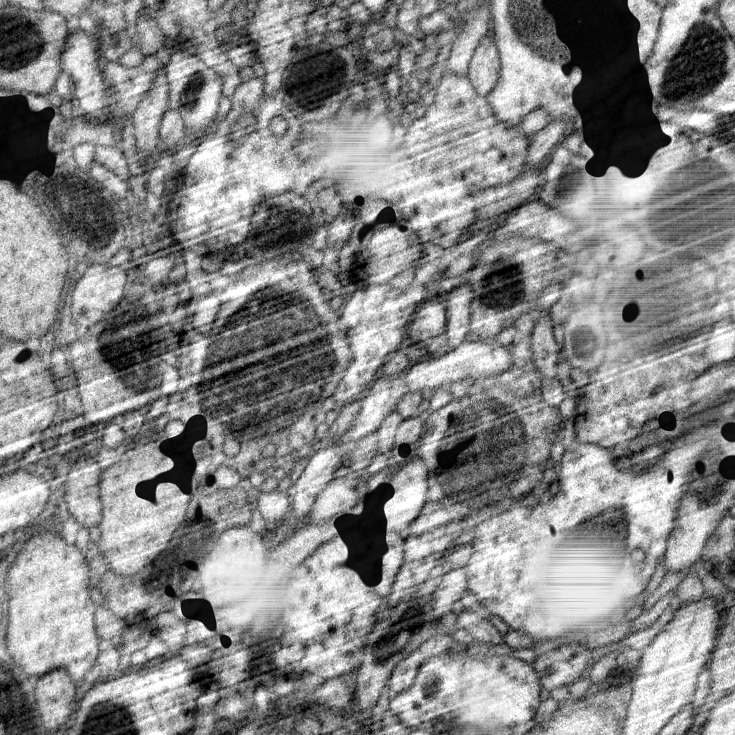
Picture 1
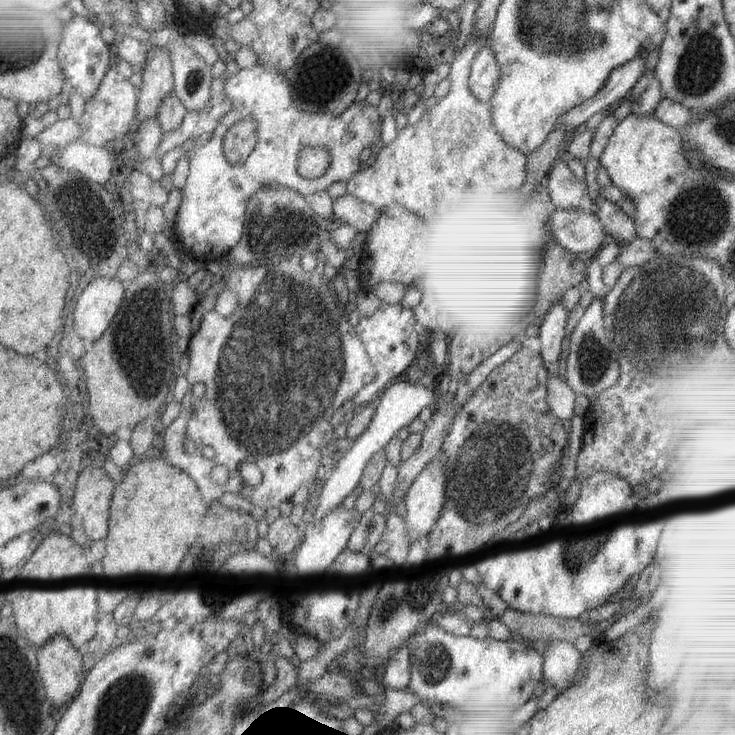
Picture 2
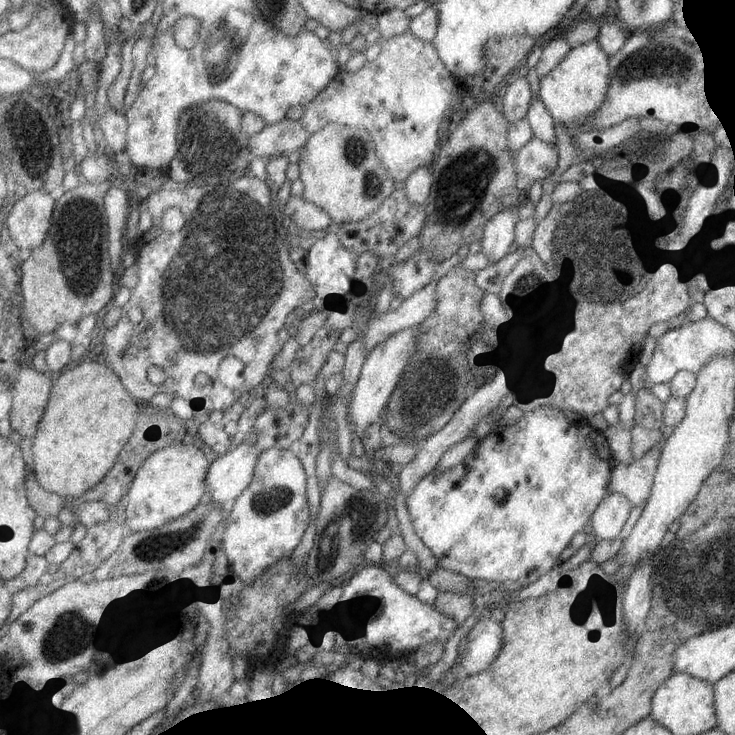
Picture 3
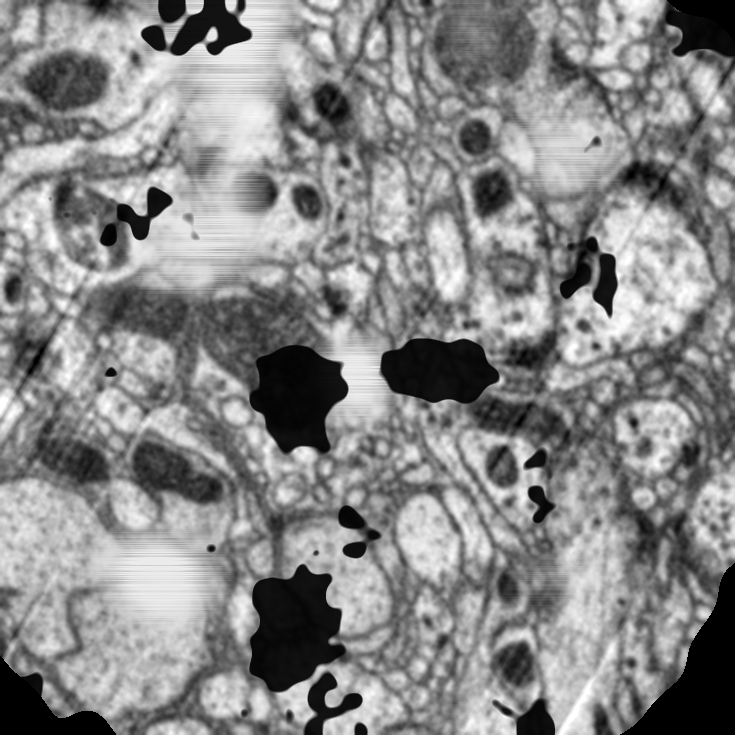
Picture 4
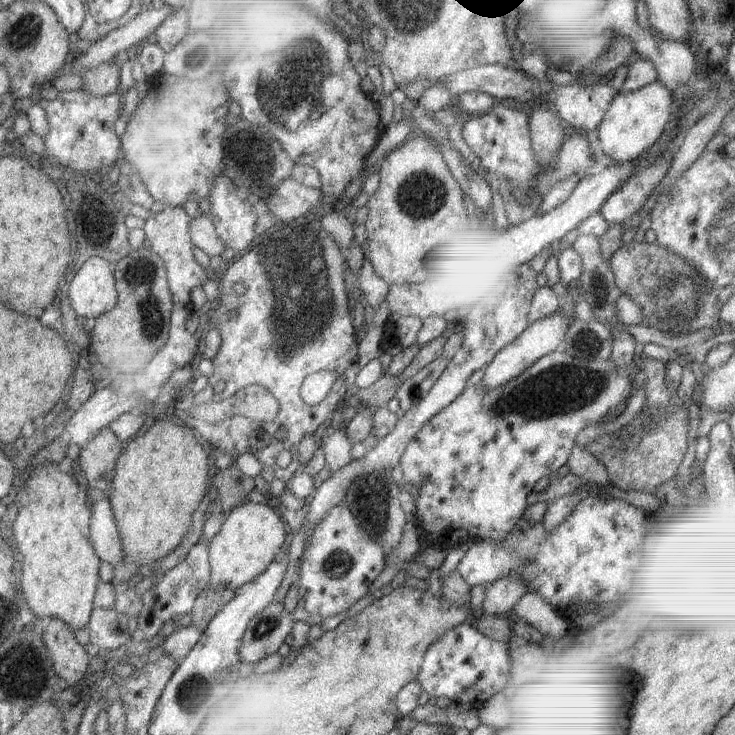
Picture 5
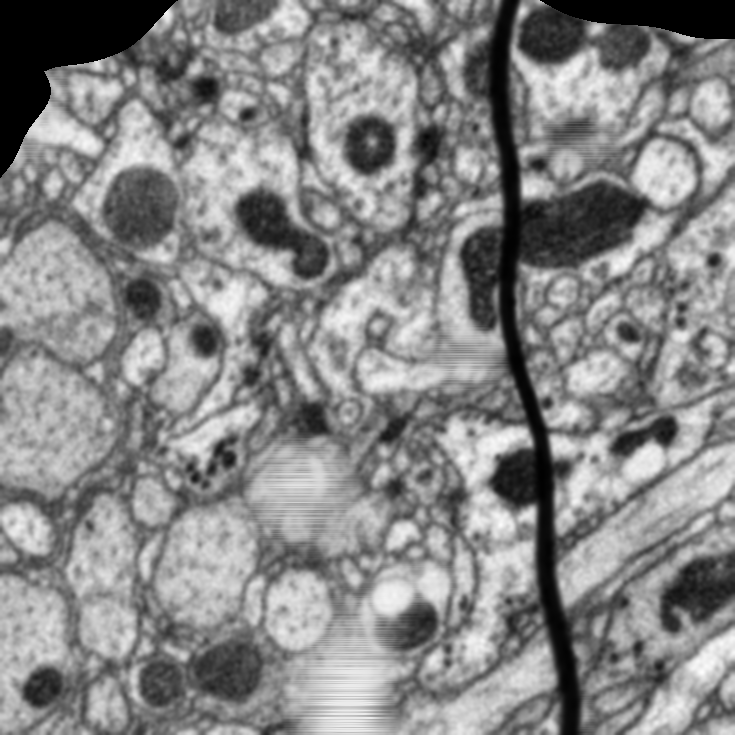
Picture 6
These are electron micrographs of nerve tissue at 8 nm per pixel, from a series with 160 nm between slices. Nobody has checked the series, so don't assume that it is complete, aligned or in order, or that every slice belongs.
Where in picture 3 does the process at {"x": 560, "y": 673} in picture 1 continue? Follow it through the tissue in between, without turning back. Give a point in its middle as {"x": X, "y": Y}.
{"x": 484, "y": 641}

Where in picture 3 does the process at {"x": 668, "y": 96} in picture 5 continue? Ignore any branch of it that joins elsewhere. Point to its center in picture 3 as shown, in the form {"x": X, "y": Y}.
{"x": 573, "y": 90}

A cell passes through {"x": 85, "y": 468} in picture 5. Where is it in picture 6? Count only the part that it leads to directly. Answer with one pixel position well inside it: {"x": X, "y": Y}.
{"x": 153, "y": 505}

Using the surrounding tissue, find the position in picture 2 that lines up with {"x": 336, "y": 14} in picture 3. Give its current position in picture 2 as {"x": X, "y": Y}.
{"x": 392, "y": 79}

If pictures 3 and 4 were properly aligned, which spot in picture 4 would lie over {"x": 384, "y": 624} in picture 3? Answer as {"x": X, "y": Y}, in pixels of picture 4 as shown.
{"x": 668, "y": 443}

